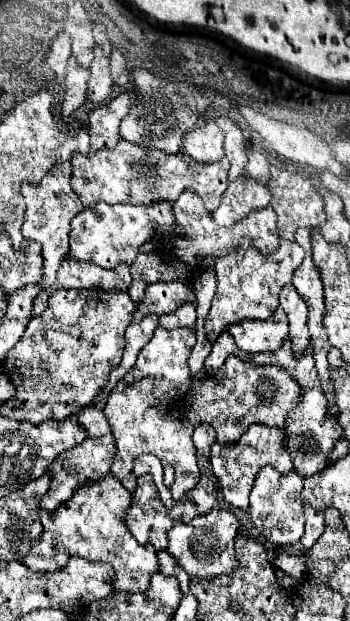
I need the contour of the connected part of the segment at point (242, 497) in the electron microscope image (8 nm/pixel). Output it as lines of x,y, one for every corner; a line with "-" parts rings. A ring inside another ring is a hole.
252,424
236,444
212,444
212,456
210,456
212,470
218,480
218,490
224,496
224,502
228,502
234,508
246,510
248,508
248,494
250,484
254,484
254,476
260,472
262,466
274,466
278,472
290,472
290,456
286,456
284,450
284,436
280,428
262,428
262,424

